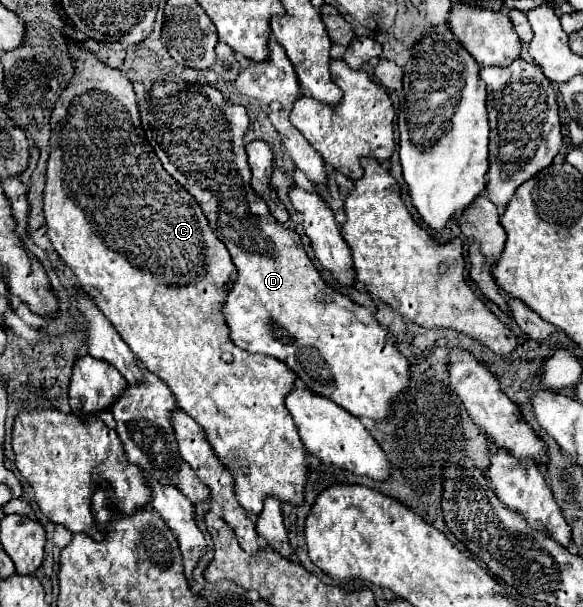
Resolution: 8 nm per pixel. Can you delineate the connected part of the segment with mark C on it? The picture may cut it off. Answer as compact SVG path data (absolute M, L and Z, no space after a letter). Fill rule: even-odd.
M72 44L70 48L75 73L72 77L72 86L68 84L66 90L60 94L52 118L50 118L50 158L48 158L48 170L46 170L46 188L44 188L44 218L48 226L48 238L64 264L76 274L80 286L86 290L86 294L98 304L98 308L104 312L104 316L112 322L112 326L118 330L122 340L134 350L136 358L154 374L158 374L172 394L176 396L176 404L180 410L184 410L188 416L192 416L206 432L206 438L214 450L214 454L220 458L220 462L228 468L228 472L234 478L234 496L240 502L244 510L252 510L252 514L260 514L264 496L276 496L280 500L302 504L304 502L304 484L306 484L306 448L298 436L298 430L292 422L292 416L288 414L284 406L284 394L294 386L296 374L284 364L284 362L268 355L250 354L246 350L240 350L234 346L234 342L228 336L228 326L224 324L224 318L220 314L220 304L224 304L224 298L236 280L236 268L232 264L232 258L228 250L222 246L222 242L214 236L210 224L206 222L204 212L200 210L198 202L162 168L158 156L154 154L152 146L148 144L144 136L144 128L140 122L140 110L136 104L136 94L132 88L132 82L114 68L108 68L102 64L94 54L88 50ZM172 286L178 288L178 292L172 292Z

